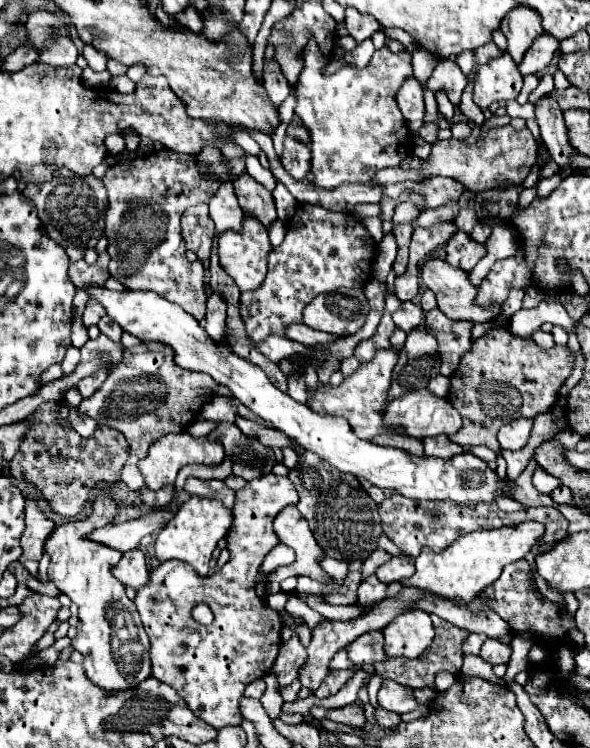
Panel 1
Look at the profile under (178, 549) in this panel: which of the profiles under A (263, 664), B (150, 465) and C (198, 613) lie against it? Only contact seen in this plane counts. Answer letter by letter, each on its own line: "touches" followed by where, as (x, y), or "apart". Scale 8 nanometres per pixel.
A: touches (187, 564)
B: apart
C: apart

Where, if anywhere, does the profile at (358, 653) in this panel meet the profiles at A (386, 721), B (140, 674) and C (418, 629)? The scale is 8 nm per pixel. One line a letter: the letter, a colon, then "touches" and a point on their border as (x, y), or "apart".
A: apart
B: apart
C: touches (384, 644)

